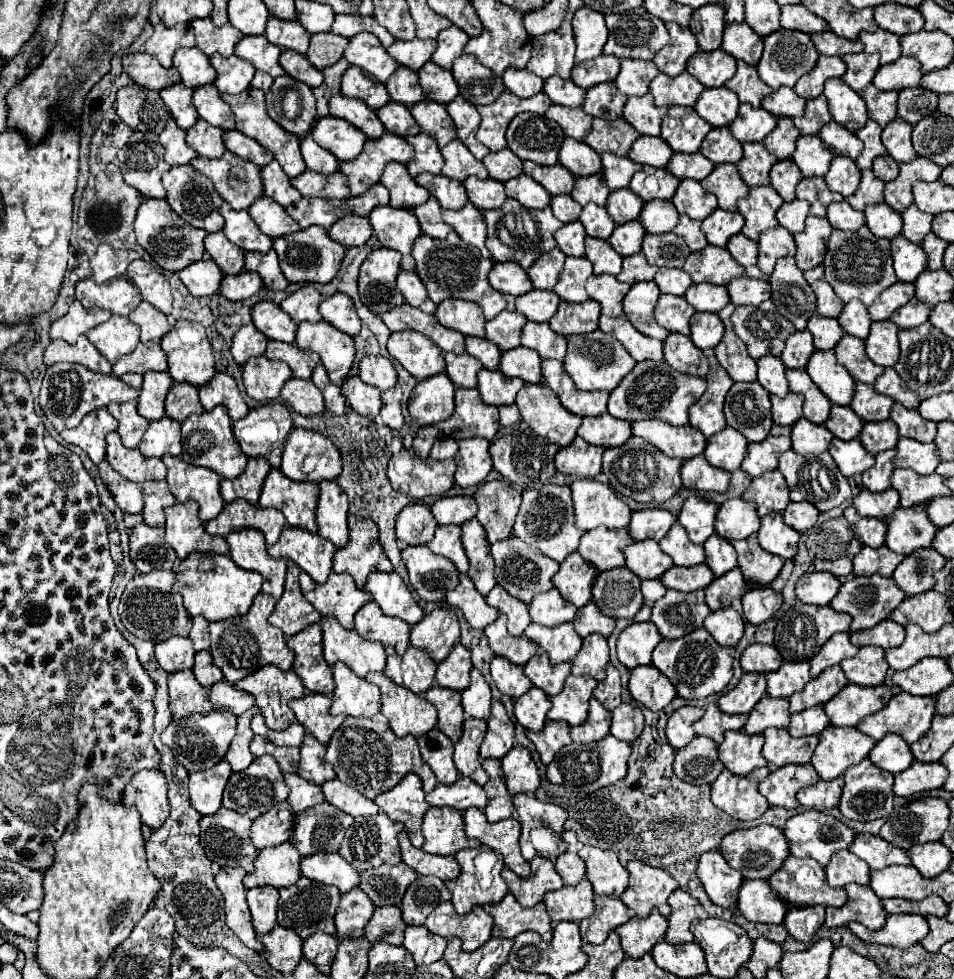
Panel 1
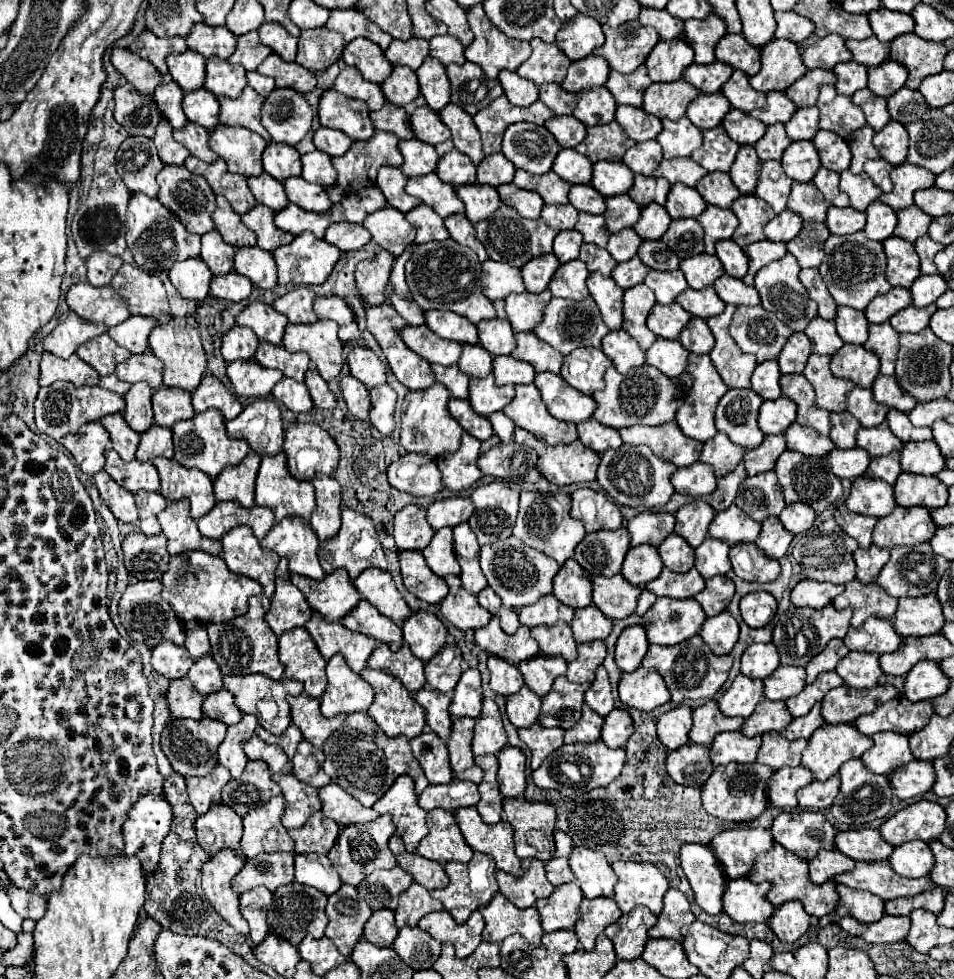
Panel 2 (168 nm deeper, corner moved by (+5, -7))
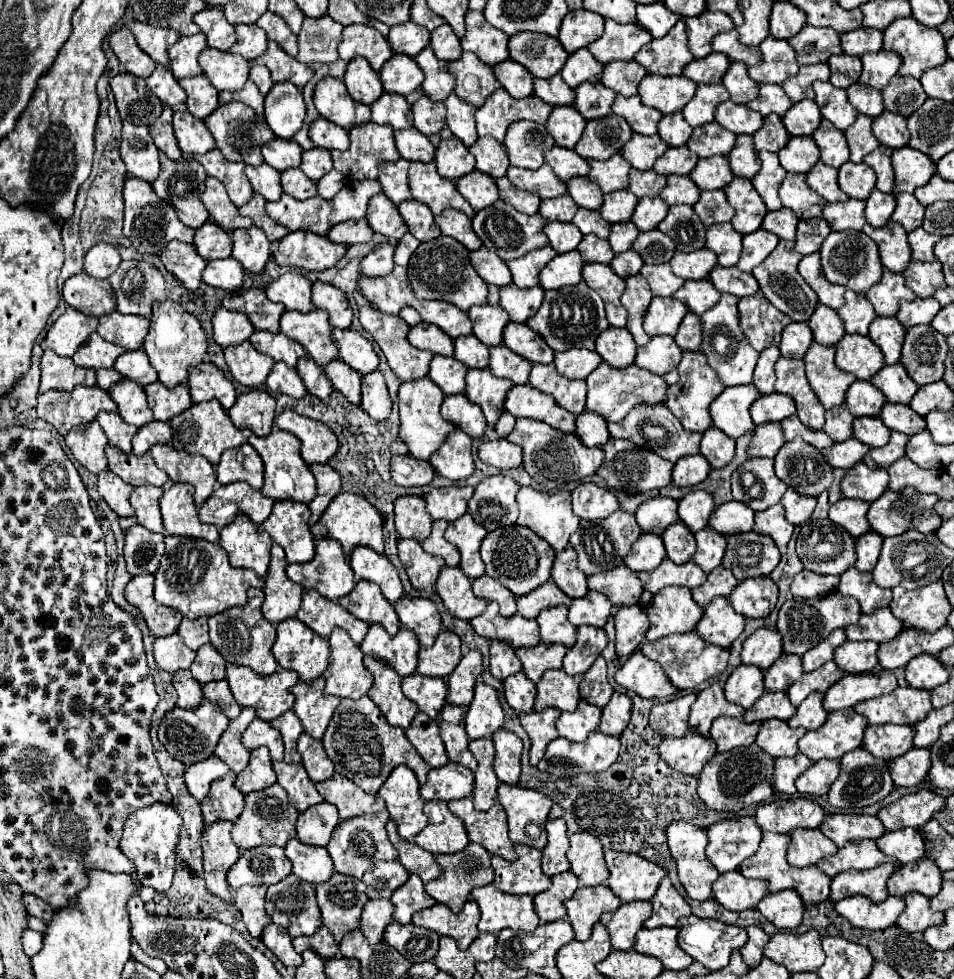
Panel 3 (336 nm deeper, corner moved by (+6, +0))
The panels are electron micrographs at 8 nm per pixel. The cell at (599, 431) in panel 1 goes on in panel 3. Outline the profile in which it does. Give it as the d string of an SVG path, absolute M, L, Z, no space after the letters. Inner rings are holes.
M584 410L582 414L576 416L576 436L586 446L600 446L610 440L606 420L594 412L588 412L588 410Z

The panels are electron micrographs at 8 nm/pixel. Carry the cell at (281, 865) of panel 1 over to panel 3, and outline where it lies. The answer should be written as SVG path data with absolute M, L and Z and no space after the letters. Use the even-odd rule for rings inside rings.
M258 846L240 854L238 862L228 872L228 880L232 888L240 888L244 884L270 886L276 884L276 880L286 878L290 872L292 862L288 862L284 848Z

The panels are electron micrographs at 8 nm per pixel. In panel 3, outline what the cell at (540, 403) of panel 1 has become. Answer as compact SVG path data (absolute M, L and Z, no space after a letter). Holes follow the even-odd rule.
M522 384L522 386L512 386L506 394L504 408L514 416L514 418L532 418L550 424L552 428L560 432L574 432L574 418L568 410L560 408L552 396L546 392L536 390L532 384Z

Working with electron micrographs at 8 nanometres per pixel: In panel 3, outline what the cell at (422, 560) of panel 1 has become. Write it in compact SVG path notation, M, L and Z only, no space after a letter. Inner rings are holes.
M398 540L398 556L406 568L406 574L414 586L414 590L426 590L434 586L444 566L444 560L430 556L424 552L420 542L416 540Z

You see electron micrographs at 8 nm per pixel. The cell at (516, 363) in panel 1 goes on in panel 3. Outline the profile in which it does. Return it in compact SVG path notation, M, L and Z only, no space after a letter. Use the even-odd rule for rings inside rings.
M500 346L490 348L490 372L498 378L508 378L514 384L526 384L530 376L532 362L524 360L522 356L514 354L512 350Z

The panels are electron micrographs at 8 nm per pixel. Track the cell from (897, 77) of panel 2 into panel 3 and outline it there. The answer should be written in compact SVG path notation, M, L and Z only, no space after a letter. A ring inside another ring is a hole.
M880 50L876 54L864 54L862 64L864 64L864 70L860 76L860 84L882 90L888 84L888 80L898 72L902 60L900 56L888 50Z

